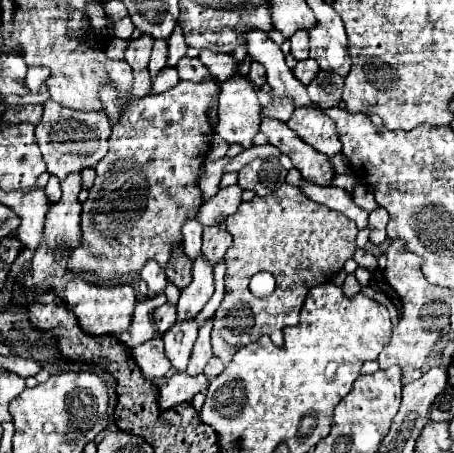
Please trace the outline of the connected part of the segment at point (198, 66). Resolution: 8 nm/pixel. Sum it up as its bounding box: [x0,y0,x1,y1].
[177,57,211,81]

